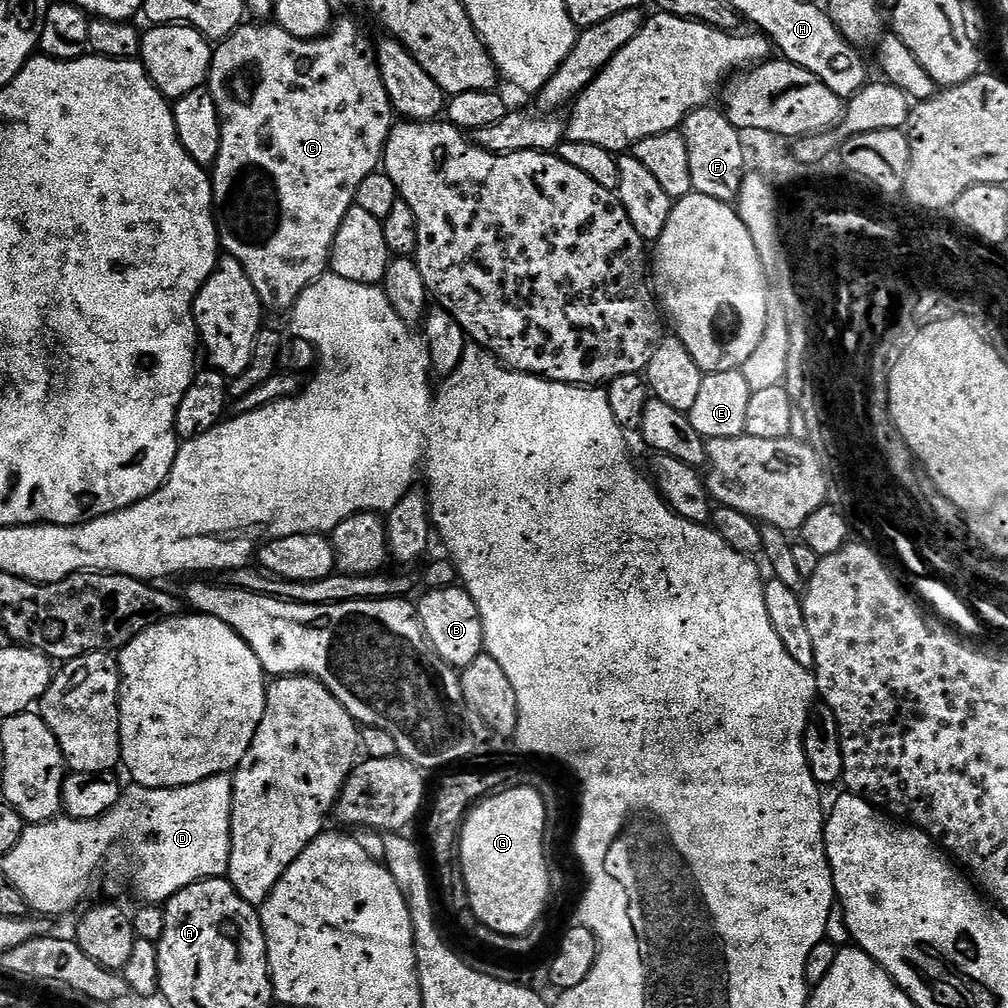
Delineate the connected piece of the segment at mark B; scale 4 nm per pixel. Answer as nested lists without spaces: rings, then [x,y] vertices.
[[[463,586],[433,588],[425,593],[425,596],[418,600],[418,611],[433,650],[457,670],[470,666],[470,662],[481,656],[486,648],[484,622],[474,598],[470,598]]]

